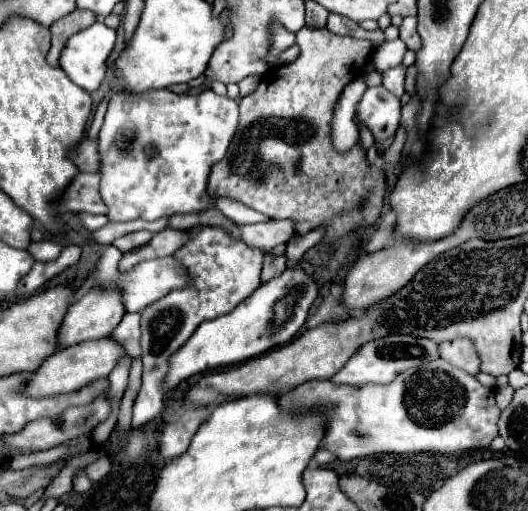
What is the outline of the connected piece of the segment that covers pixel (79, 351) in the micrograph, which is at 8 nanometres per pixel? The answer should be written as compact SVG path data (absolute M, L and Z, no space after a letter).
M102 338L102 340L90 340L84 344L76 344L76 346L68 346L52 356L48 356L42 366L32 372L28 376L28 384L24 388L24 392L32 398L44 398L44 396L58 396L58 394L70 394L74 390L80 390L84 386L88 386L94 380L106 378L112 368L116 366L116 362L124 356L124 348L114 342L112 338Z

